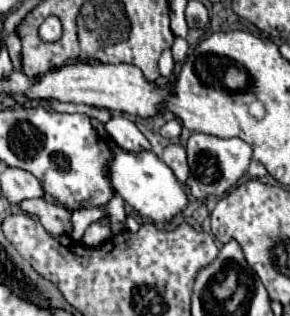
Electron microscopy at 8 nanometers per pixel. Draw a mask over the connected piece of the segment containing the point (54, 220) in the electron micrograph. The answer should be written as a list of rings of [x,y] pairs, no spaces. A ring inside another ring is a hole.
[[[24,199],[24,203],[18,203],[18,207],[28,213],[38,217],[38,221],[44,225],[44,229],[50,235],[70,235],[72,225],[70,225],[70,211],[60,205],[52,205],[48,201],[40,199]]]

